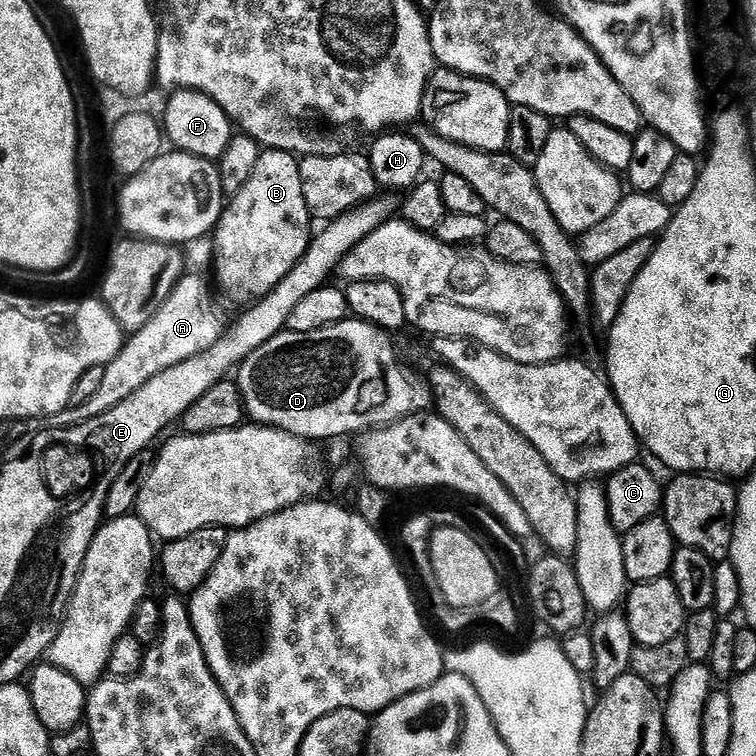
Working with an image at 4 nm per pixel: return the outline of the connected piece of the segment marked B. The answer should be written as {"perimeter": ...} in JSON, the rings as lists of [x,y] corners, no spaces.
{"perimeter":[[[268,150],[261,151],[257,165],[254,166],[253,172],[250,174],[249,180],[238,190],[236,195],[225,203],[224,212],[220,215],[220,220],[216,223],[212,240],[212,260],[216,263],[216,284],[239,306],[248,306],[253,302],[265,296],[267,292],[272,292],[278,286],[278,282],[282,282],[282,278],[286,278],[286,274],[290,274],[290,270],[294,267],[301,258],[304,257],[304,252],[314,235],[314,219],[311,213],[308,212],[306,198],[302,194],[302,174],[300,173],[300,160],[295,155],[286,151]]]}

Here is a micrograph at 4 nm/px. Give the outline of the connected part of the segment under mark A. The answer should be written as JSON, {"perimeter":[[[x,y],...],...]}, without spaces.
{"perimeter":[[[184,275],[174,286],[170,298],[160,308],[160,312],[154,314],[154,318],[150,318],[150,322],[146,322],[146,326],[142,326],[125,339],[121,352],[106,365],[102,383],[90,398],[90,402],[82,402],[82,406],[77,408],[71,406],[63,408],[58,414],[47,417],[48,421],[51,424],[69,424],[71,428],[76,427],[77,424],[85,424],[88,420],[106,414],[106,410],[118,406],[118,402],[130,398],[130,394],[134,394],[134,390],[138,390],[146,382],[150,382],[150,378],[154,378],[154,374],[162,374],[162,370],[166,370],[170,366],[178,366],[178,362],[186,362],[186,358],[197,356],[199,352],[204,352],[210,346],[214,346],[214,342],[218,342],[218,338],[222,334],[222,324],[220,328],[220,316],[214,309],[208,308],[207,300],[207,282],[200,276]]]}

